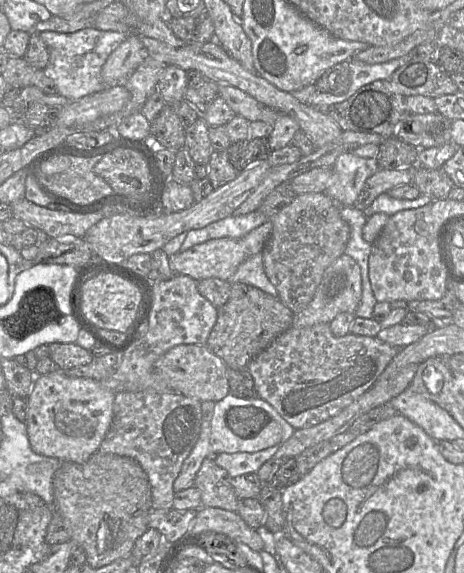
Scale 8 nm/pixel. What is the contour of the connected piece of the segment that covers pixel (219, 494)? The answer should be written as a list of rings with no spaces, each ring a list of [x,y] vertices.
[[[215,456],[204,459],[194,482],[201,494],[201,506],[237,512],[239,498],[231,479],[228,472],[217,465]]]

